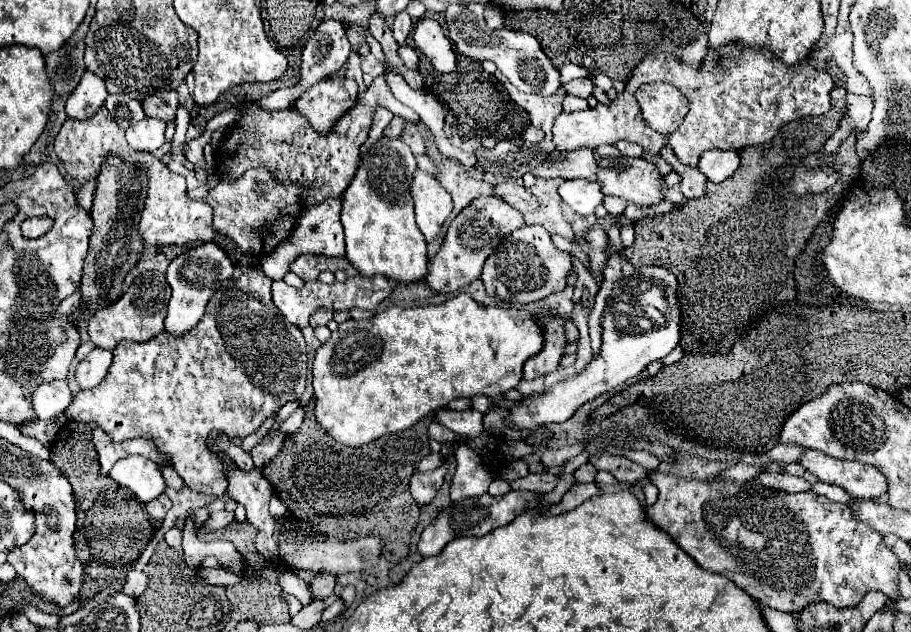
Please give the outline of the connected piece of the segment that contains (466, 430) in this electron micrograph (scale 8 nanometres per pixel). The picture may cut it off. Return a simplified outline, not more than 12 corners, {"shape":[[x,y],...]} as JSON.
{"shape":[[440,409],[440,425],[472,439],[482,433],[482,413]]}

